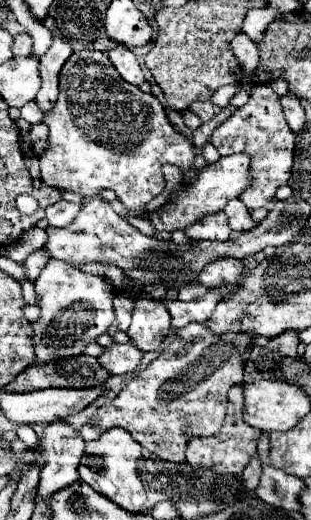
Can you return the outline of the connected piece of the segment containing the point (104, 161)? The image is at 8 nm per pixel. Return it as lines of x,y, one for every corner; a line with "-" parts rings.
85,49
73,53
61,69
59,77
59,99
55,107
45,113
43,123
49,127
49,141
43,153
33,153
41,165
41,181
47,187
73,191
79,195
97,195
101,189
113,189
119,201
131,213
139,213
145,209
149,201
161,195
167,187
163,177
163,165
171,163
181,173
193,169
195,161
195,145
193,141
179,133
175,125
169,121
163,105
153,93
145,93
135,85
129,85
113,67
109,57
95,49

